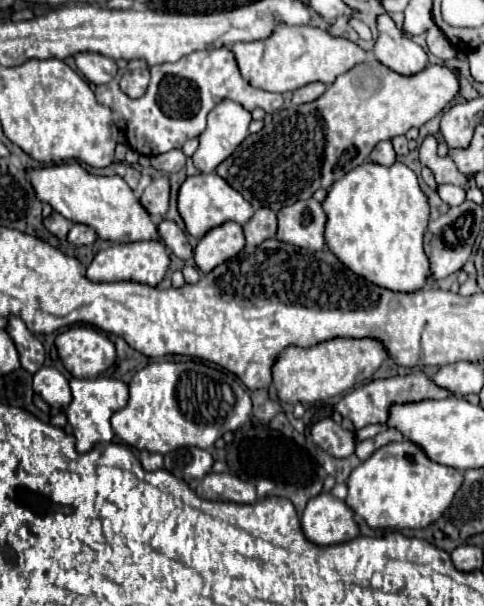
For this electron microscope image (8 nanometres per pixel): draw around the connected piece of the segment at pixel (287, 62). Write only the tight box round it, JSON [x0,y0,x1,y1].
[231,26,367,92]

